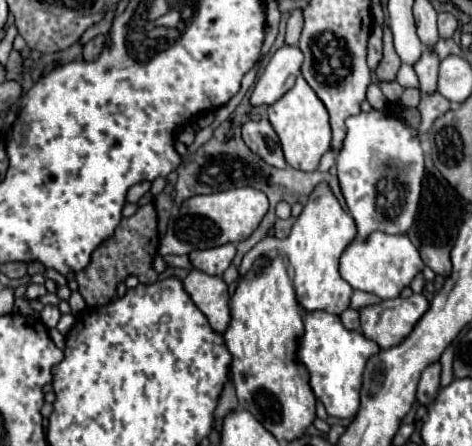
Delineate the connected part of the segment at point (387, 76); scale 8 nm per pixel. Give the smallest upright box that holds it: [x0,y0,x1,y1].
[376,16,402,80]

